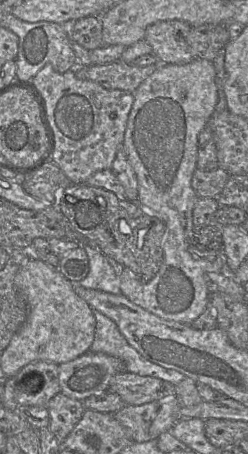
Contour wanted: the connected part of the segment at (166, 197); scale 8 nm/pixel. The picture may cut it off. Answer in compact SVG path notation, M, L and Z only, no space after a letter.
M194 59L187 64L160 64L158 68L146 78L133 93L134 102L129 113L127 127L124 135L123 147L127 155L128 162L132 166L138 183L138 200L141 207L150 212L153 216L160 219L165 224L165 234L163 236L163 260L158 273L148 282L142 283L129 268L121 268L119 272L119 281L121 293L132 303L153 313L154 315L169 321L176 321L182 324L191 324L208 306L209 306L209 281L208 272L218 272L226 266L223 250L211 250L197 248L194 226L192 222L192 212L197 201L197 196L192 188L191 181L195 170L197 169L198 157L198 136L200 132L208 126L209 120L215 111L218 101L218 89L216 85L216 72L212 61L205 59Z

